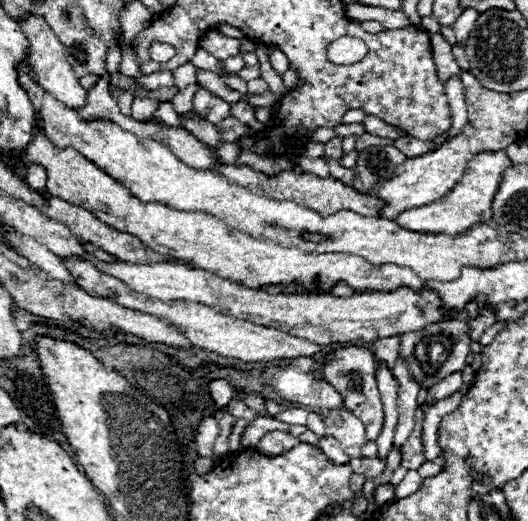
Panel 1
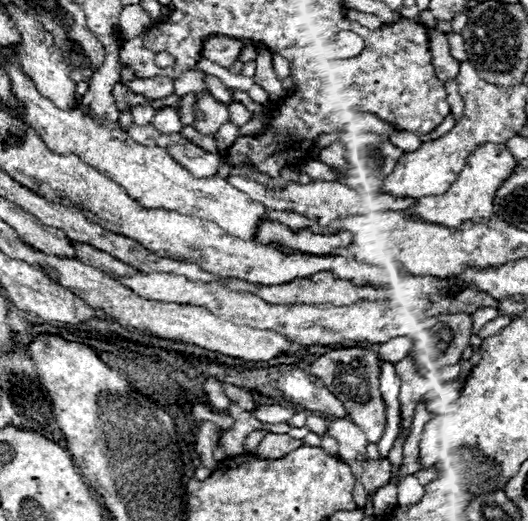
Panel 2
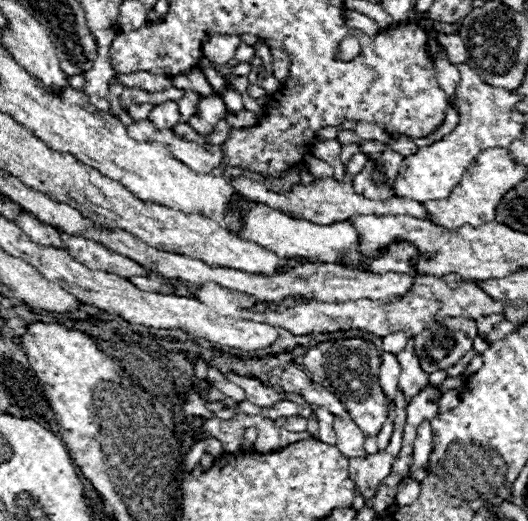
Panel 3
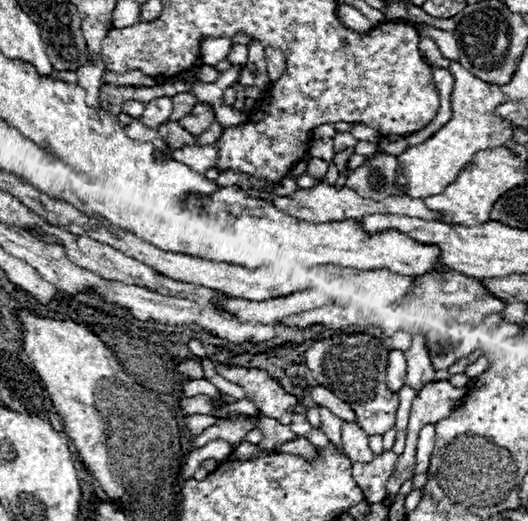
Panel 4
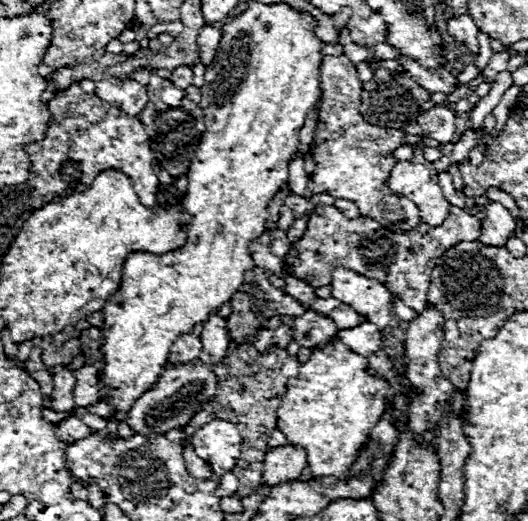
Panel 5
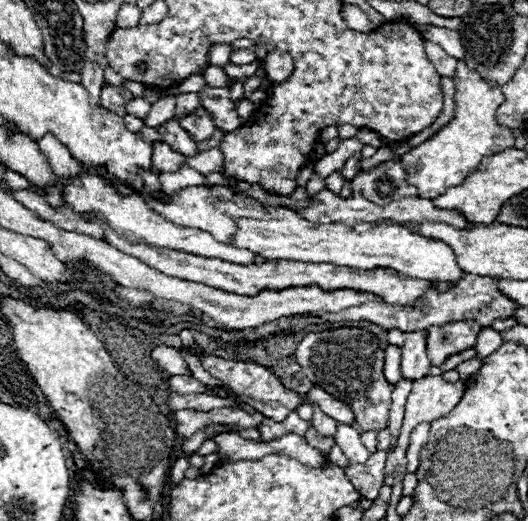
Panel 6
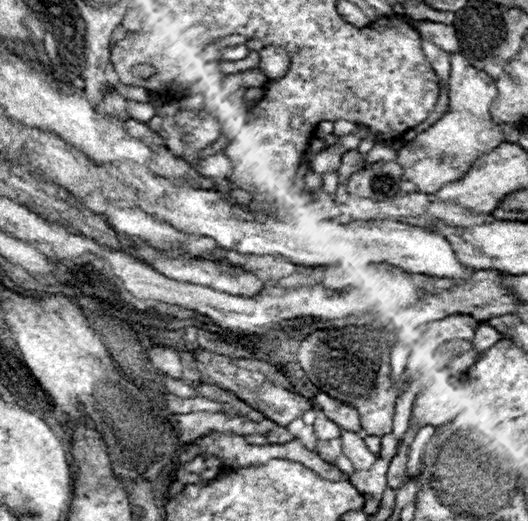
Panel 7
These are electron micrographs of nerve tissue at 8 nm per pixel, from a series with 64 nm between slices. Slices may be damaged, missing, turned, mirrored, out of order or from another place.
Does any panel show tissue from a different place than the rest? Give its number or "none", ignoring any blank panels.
5

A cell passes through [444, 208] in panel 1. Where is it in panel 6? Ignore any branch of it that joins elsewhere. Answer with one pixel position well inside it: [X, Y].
[508, 174]

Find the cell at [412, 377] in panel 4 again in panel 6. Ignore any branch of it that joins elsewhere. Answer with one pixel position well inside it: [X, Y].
[416, 366]

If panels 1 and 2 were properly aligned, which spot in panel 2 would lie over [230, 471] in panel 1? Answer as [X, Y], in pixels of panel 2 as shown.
[231, 476]

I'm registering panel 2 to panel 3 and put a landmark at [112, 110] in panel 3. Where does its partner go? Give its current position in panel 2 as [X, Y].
[113, 115]

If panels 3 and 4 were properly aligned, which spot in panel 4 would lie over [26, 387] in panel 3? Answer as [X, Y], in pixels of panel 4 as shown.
[31, 389]

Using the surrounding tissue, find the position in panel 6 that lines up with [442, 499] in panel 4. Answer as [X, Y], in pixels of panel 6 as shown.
[437, 497]

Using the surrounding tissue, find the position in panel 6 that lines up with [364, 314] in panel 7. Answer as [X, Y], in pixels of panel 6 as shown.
[358, 311]

